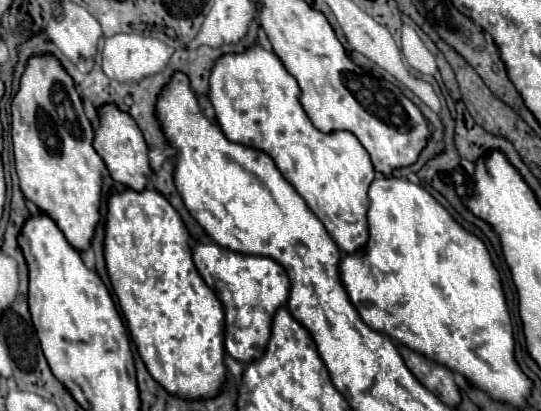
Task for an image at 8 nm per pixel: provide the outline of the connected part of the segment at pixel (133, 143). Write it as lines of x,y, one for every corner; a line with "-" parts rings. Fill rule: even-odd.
103,104
97,110
97,116
99,116
99,128
95,130
93,148
105,160
111,178
131,190
143,190
151,176
151,166
147,158
147,144
143,140
141,130
137,130
137,124
133,122
133,118
129,118
129,114
125,114
113,104

